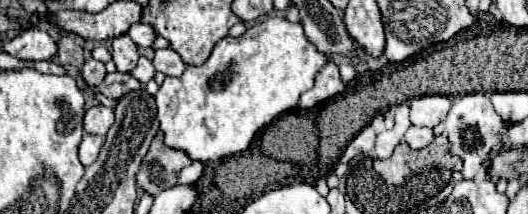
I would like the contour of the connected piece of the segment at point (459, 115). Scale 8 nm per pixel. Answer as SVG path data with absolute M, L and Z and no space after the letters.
M466 94L454 100L454 106L446 118L446 136L450 140L450 152L460 156L464 162L464 170L462 176L466 180L476 178L478 170L482 168L482 164L488 160L488 156L492 154L492 150L496 150L498 146L502 146L502 136L506 132L506 126L502 122L502 118L496 114L492 102L490 102L490 94Z

